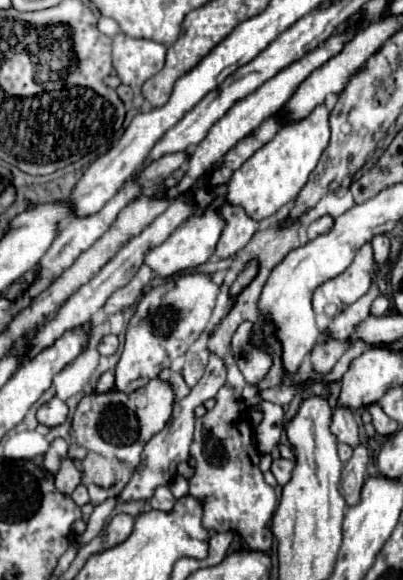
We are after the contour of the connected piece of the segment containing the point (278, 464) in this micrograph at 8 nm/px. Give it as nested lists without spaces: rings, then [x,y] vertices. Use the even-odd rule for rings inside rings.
[[[285,458],[273,460],[273,466],[271,466],[271,470],[273,470],[273,474],[281,486],[285,486],[291,480],[293,468],[295,468],[295,460],[285,460]]]

